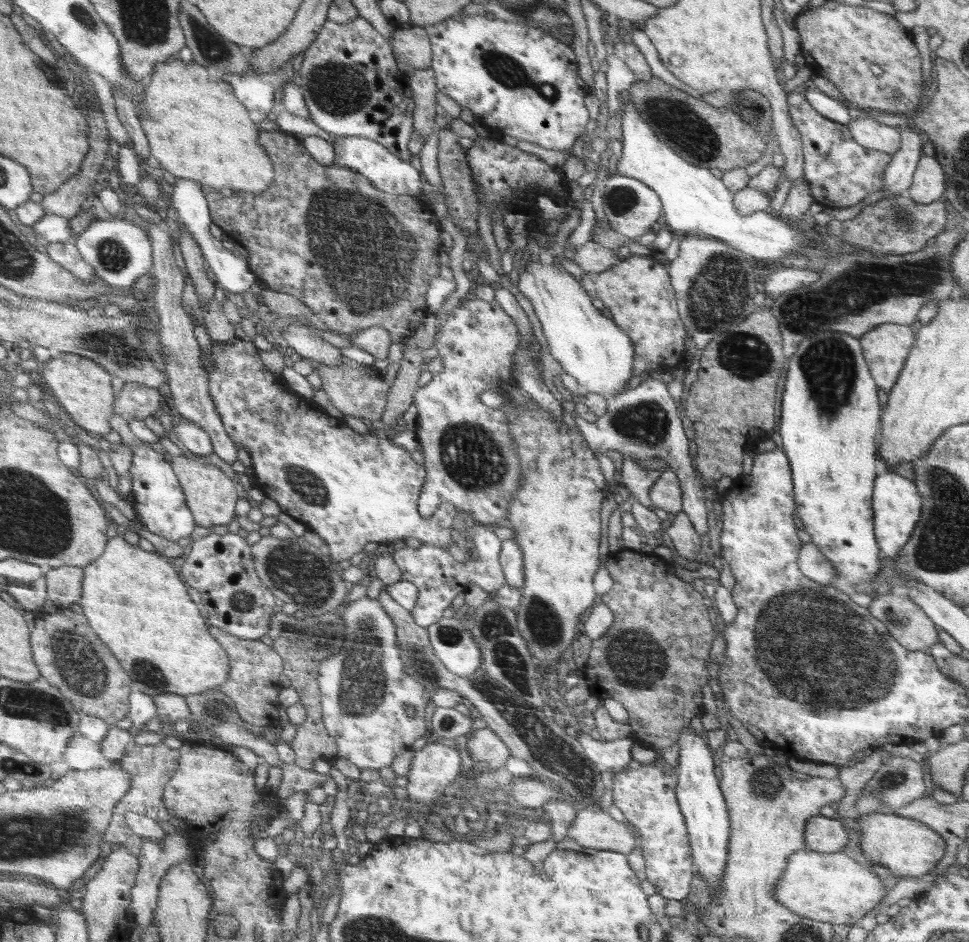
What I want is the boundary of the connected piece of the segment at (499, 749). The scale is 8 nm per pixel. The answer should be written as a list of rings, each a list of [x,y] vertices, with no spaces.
[[[490,727],[473,731],[473,735],[467,741],[467,751],[473,762],[483,762],[494,769],[505,766],[506,761],[512,756],[506,744]]]

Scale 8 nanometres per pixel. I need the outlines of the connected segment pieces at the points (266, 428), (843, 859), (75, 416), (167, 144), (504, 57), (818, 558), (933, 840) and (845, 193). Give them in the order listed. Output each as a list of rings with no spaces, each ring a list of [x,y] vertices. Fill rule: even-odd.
[[[238,338],[230,346],[220,346],[214,340],[211,344],[212,358],[202,355],[202,365],[210,381],[210,397],[228,437],[235,446],[243,446],[252,459],[254,486],[276,502],[282,512],[323,538],[335,563],[349,560],[368,542],[390,544],[413,536],[423,544],[442,546],[443,549],[448,548],[446,544],[452,544],[450,526],[457,513],[455,507],[448,504],[448,512],[439,509],[428,518],[420,513],[420,488],[424,488],[428,475],[425,466],[416,464],[402,446],[390,439],[358,434],[340,419],[334,420],[332,416],[320,418],[320,413],[308,404],[300,406],[302,398],[298,394],[286,396],[290,394],[290,388],[282,388],[272,373],[264,368],[254,343]]]
[[[808,848],[790,858],[785,876],[781,878],[776,889],[775,896],[777,896],[778,903],[782,904],[782,906],[790,908],[790,911],[797,912],[802,917],[832,925],[834,923],[847,925],[859,923],[868,911],[878,908],[882,904],[882,900],[887,896],[883,882],[869,866],[861,866],[852,858],[848,858],[846,854],[842,854],[842,852],[826,854]]]
[[[60,353],[41,365],[38,373],[44,376],[44,382],[54,393],[54,399],[59,402],[65,418],[75,427],[78,426],[82,435],[97,438],[112,431],[112,376],[104,367],[76,354]]]
[[[181,59],[161,62],[154,68],[152,78],[145,85],[144,106],[139,106],[141,129],[147,136],[151,156],[175,178],[187,178],[206,185],[212,190],[230,188],[234,191],[260,194],[272,184],[273,161],[266,148],[258,143],[258,128],[250,120],[246,106],[237,98],[229,82],[209,74],[206,67],[198,63],[186,64]]]
[[[458,13],[425,29],[432,47],[430,69],[434,71],[438,91],[453,98],[461,108],[471,110],[475,120],[491,130],[499,128],[504,135],[533,142],[544,149],[570,151],[588,124],[588,110],[582,104],[582,96],[586,96],[588,90],[578,74],[572,46],[539,28],[484,15],[464,17]]]
[[[814,543],[802,546],[797,563],[802,574],[810,580],[824,586],[838,584],[836,569]]]
[[[891,812],[865,813],[858,818],[860,848],[865,860],[878,864],[899,877],[922,877],[929,874],[946,854],[946,842],[923,822]]]
[[[790,93],[788,95],[788,105],[790,118],[793,119],[796,130],[800,133],[803,159],[804,161],[804,179],[812,188],[812,198],[818,204],[827,208],[848,208],[860,204],[868,194],[878,192],[884,186],[883,176],[885,168],[892,160],[890,154],[870,148],[862,147],[854,139],[849,131],[849,126],[834,122],[820,115],[806,100],[801,93]]]

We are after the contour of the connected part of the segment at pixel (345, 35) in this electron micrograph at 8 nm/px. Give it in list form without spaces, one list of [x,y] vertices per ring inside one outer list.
[[[354,18],[350,23],[330,22],[324,24],[320,34],[305,50],[300,67],[299,87],[309,112],[309,118],[320,128],[336,137],[366,137],[392,152],[397,158],[410,160],[408,140],[412,136],[412,112],[414,110],[413,92],[406,92],[404,72],[397,65],[392,46],[368,20]]]

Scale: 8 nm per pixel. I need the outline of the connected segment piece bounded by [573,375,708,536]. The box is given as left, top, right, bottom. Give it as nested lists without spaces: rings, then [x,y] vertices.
[[[653,375],[640,387],[626,390],[625,393],[618,394],[617,397],[608,398],[606,413],[599,414],[598,420],[593,424],[586,422],[578,414],[573,417],[576,428],[595,453],[618,450],[624,456],[640,459],[662,458],[679,478],[683,498],[682,511],[692,521],[694,530],[700,536],[708,532],[705,490],[700,486],[691,463],[693,446],[685,435],[678,404],[670,397],[668,381],[664,375]]]

